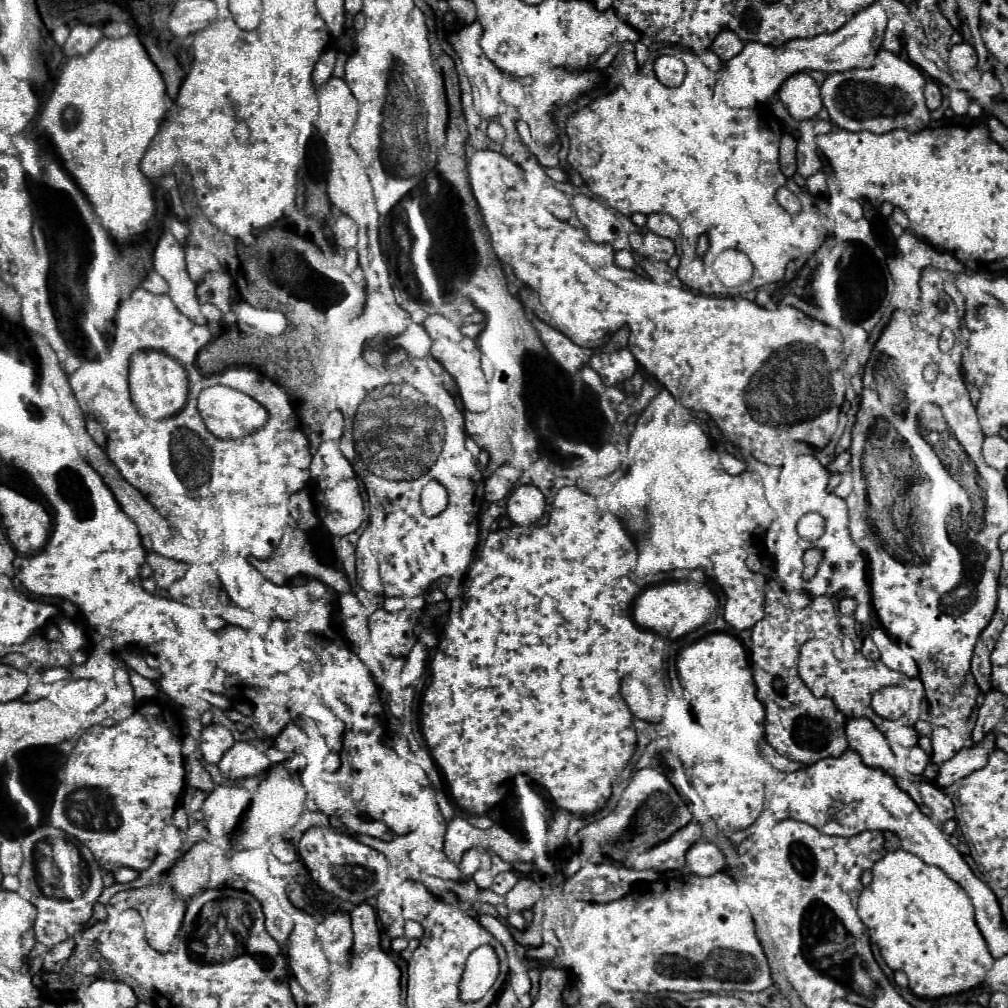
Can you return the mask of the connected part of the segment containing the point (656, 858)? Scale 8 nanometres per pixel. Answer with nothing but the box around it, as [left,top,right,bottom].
[632,822,702,872]

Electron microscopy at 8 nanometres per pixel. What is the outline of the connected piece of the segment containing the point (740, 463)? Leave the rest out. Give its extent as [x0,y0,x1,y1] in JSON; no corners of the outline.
[720,454,746,474]

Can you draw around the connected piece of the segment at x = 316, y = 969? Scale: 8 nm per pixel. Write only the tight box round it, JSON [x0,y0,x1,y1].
[286,924,330,1004]

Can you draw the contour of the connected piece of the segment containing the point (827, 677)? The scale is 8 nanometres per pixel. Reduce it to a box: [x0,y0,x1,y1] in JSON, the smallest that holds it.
[798,638,924,730]

